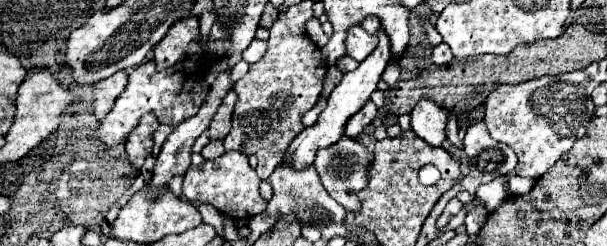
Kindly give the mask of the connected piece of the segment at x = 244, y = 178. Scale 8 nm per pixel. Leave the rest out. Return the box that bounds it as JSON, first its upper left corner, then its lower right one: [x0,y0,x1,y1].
[182,152,266,220]

